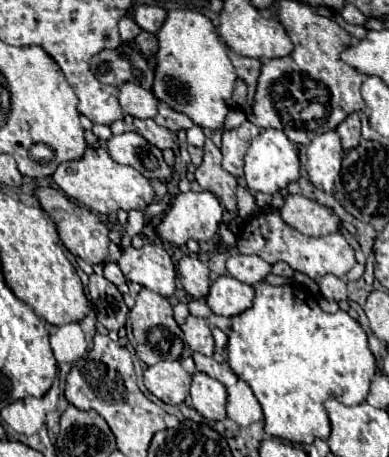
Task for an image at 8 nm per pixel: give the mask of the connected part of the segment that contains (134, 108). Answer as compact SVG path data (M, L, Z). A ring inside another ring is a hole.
M130 82L120 86L118 102L122 110L134 118L154 118L158 112L158 100L152 96L152 92Z

